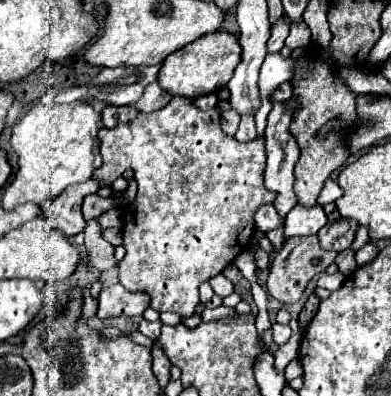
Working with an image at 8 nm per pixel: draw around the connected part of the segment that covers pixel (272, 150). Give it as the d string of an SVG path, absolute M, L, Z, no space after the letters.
M283 102L273 104L269 118L267 118L267 128L265 128L265 152L267 152L267 168L265 168L265 186L271 192L277 192L277 198L273 202L273 206L277 208L277 214L285 220L285 216L289 214L289 210L297 204L295 200L295 192L293 192L293 166L299 158L299 146L295 142L295 138L289 132L289 124L291 124L291 116L289 110L285 108Z

